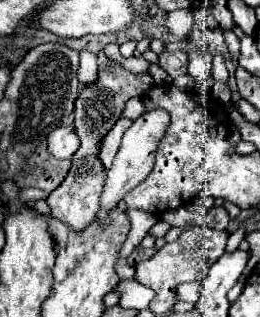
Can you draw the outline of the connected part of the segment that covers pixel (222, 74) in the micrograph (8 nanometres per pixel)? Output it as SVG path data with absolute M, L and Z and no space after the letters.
M221 54L213 56L213 78L222 82L228 81L229 73Z

